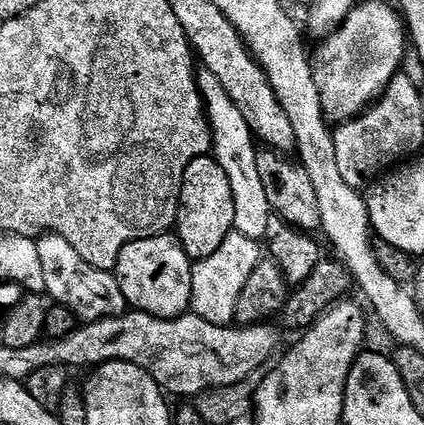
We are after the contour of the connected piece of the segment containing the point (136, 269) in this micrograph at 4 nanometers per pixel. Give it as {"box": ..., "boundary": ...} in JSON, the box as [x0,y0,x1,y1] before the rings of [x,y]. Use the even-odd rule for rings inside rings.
{"box":[114,235,192,320],"boundary":[[[175,235],[138,239],[118,255],[114,276],[122,295],[133,310],[149,313],[162,320],[174,320],[189,312],[192,303],[191,261],[182,247],[180,238]]]}

